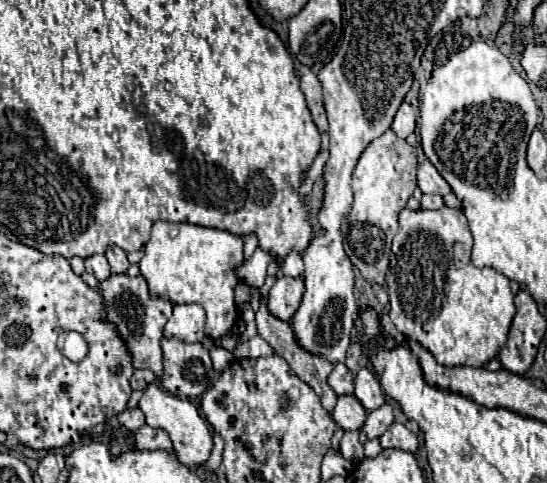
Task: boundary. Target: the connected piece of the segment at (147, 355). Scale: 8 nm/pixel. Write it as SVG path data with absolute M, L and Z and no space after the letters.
M112 274L108 280L100 282L100 292L104 296L106 318L118 326L122 340L128 344L132 354L134 368L150 368L158 380L162 372L162 348L160 338L166 320L172 316L172 302L166 298L152 298L148 292L148 284L142 276L130 278L128 274Z

